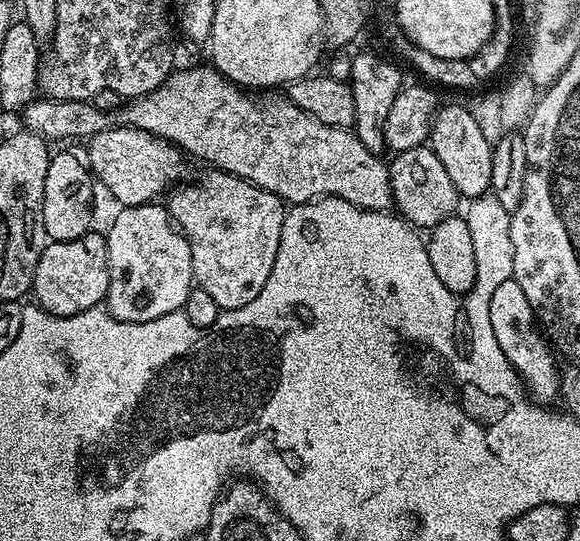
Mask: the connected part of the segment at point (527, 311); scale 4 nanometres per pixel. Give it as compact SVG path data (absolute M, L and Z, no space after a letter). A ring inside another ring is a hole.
M514 279L506 281L493 292L490 297L490 320L493 325L493 334L501 352L514 366L524 383L528 395L540 404L549 404L559 393L559 367L555 362L555 352L548 339L540 332L535 317L535 310L526 299L521 284Z

